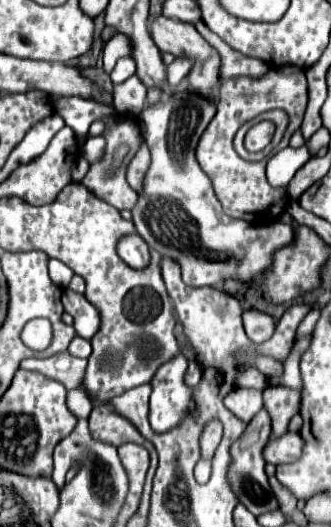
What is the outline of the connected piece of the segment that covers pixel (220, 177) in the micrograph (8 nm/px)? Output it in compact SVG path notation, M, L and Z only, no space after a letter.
M270 68L262 80L248 80L248 78L236 78L236 80L224 80L220 90L226 90L226 94L220 94L218 100L218 110L216 116L212 118L210 126L206 128L206 132L200 138L200 144L196 148L196 156L198 162L202 166L202 170L210 176L212 186L216 190L218 200L222 202L222 208L228 216L232 218L242 218L246 214L256 214L256 212L264 212L264 210L272 210L272 212L282 212L284 204L288 200L286 190L274 190L268 180L266 180L266 160L262 162L248 162L242 160L234 146L232 146L232 138L238 132L238 128L256 118L258 114L266 112L266 110L274 110L274 108L282 108L288 112L290 116L290 124L288 130L282 138L282 142L276 146L276 150L282 150L288 146L290 136L296 132L296 128L300 128L302 124L302 116L306 110L306 102L308 102L308 84L306 84L306 76L304 70L300 68Z

